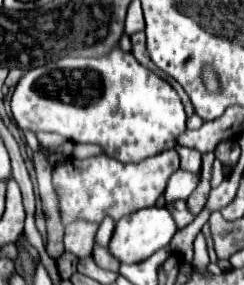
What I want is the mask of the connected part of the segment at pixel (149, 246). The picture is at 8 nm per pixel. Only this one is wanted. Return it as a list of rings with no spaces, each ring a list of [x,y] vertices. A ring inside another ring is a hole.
[[[166,207],[140,209],[136,213],[132,213],[132,217],[122,217],[116,223],[116,229],[112,235],[112,245],[108,245],[108,249],[122,263],[140,263],[140,261],[148,259],[150,255],[154,255],[158,249],[166,247],[172,241],[176,231],[178,231],[178,227],[174,223],[174,217]]]

